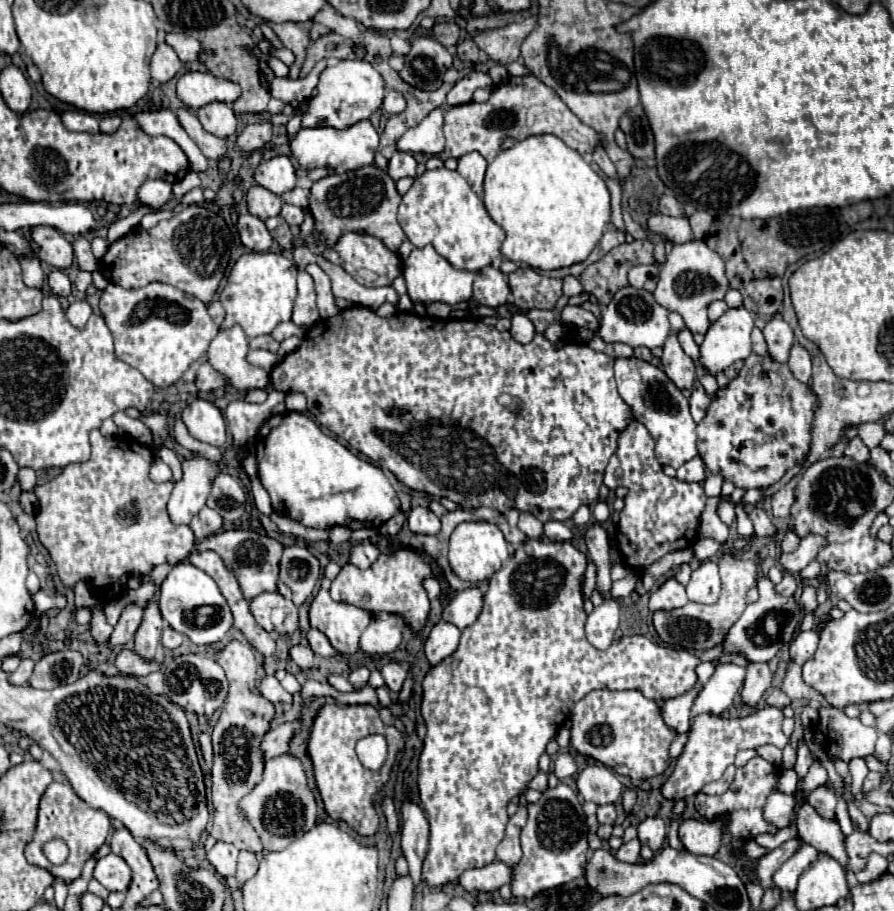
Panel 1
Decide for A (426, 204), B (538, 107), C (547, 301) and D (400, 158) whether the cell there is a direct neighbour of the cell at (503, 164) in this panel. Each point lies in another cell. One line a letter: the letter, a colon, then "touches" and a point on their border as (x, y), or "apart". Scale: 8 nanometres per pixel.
A: touches (494, 222)
B: touches (558, 138)
C: touches (528, 266)
D: apart

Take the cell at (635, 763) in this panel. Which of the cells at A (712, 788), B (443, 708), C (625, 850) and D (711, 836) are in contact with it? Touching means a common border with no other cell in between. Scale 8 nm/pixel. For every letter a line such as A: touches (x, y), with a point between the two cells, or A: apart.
A: apart
B: touches (613, 689)
C: apart
D: apart

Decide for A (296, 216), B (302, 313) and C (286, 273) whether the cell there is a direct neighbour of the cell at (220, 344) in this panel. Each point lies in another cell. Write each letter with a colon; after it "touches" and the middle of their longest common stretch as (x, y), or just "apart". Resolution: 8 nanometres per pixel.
A: apart
B: apart
C: touches (239, 327)

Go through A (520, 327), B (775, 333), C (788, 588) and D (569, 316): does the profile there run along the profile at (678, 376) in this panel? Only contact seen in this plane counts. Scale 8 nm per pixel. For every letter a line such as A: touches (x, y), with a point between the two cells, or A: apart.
A: apart
B: apart
C: apart
D: apart

